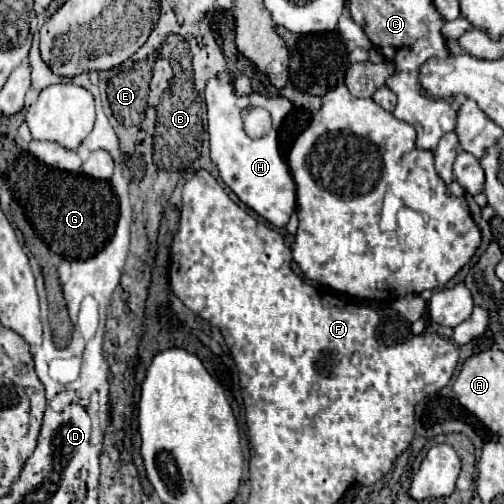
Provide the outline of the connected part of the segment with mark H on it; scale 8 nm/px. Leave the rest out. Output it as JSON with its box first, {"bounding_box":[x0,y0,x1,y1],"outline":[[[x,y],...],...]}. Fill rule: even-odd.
{"bounding_box":[205,76,295,228],"outline":[[[225,76],[223,80],[211,78],[205,88],[205,98],[207,98],[207,118],[209,118],[207,132],[211,144],[211,160],[219,168],[223,182],[251,210],[255,210],[275,228],[283,228],[295,210],[295,182],[289,174],[285,160],[279,154],[277,126],[281,126],[283,118],[291,112],[293,108],[291,102],[287,98],[267,98],[257,92],[249,96],[237,96],[233,92],[231,76]],[[251,106],[261,106],[271,114],[273,126],[267,136],[249,138],[247,132],[243,130],[243,112]]]}

